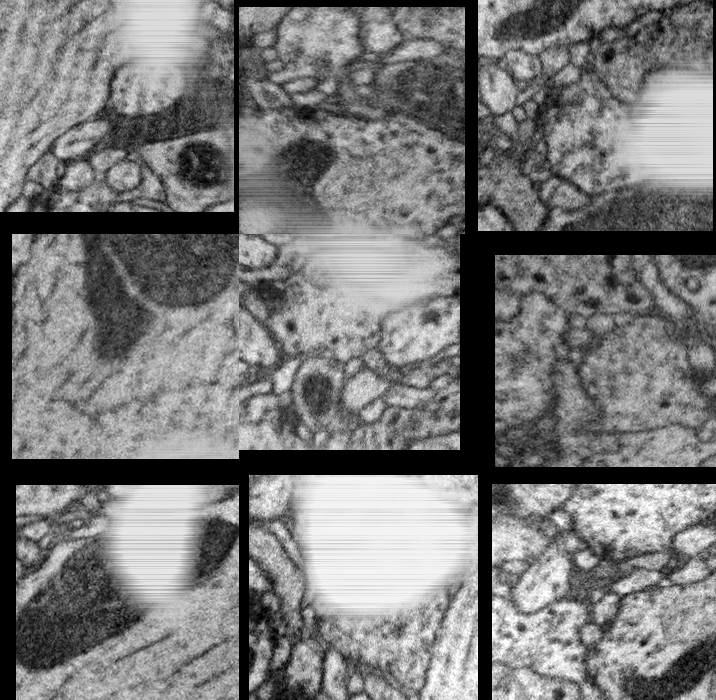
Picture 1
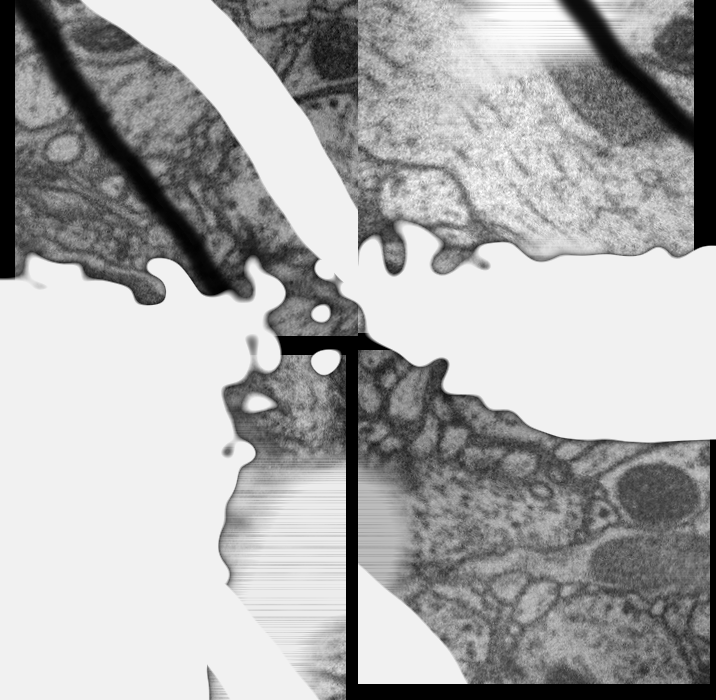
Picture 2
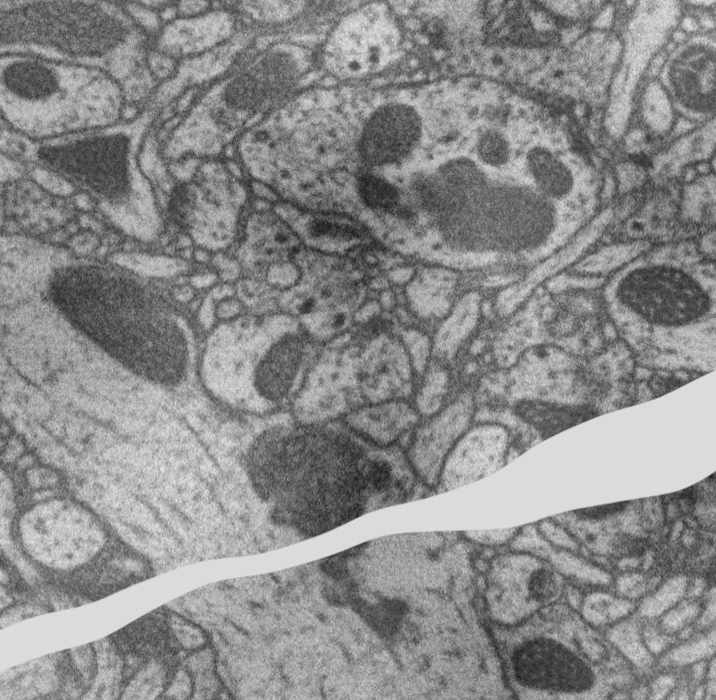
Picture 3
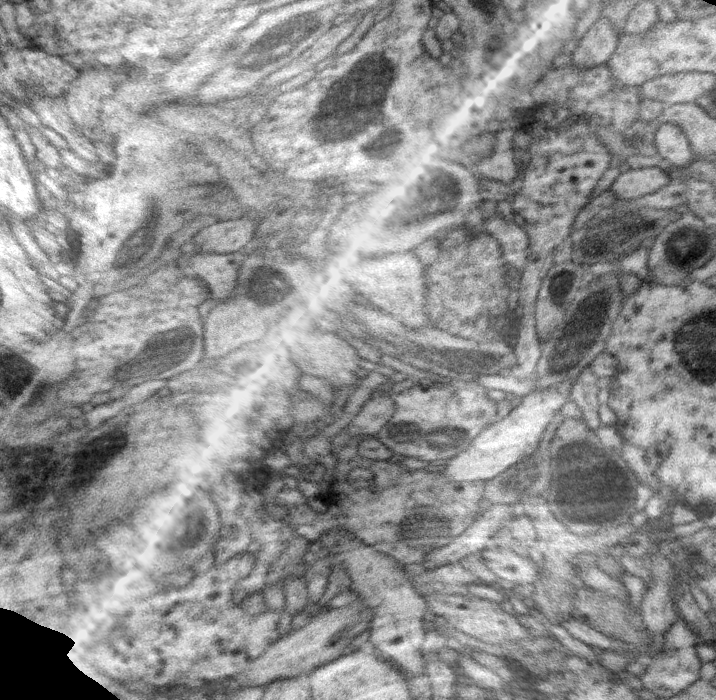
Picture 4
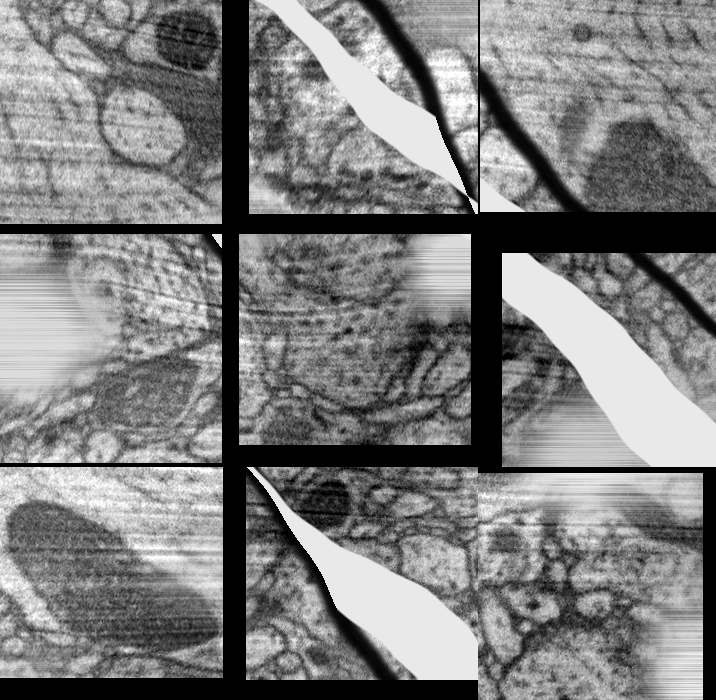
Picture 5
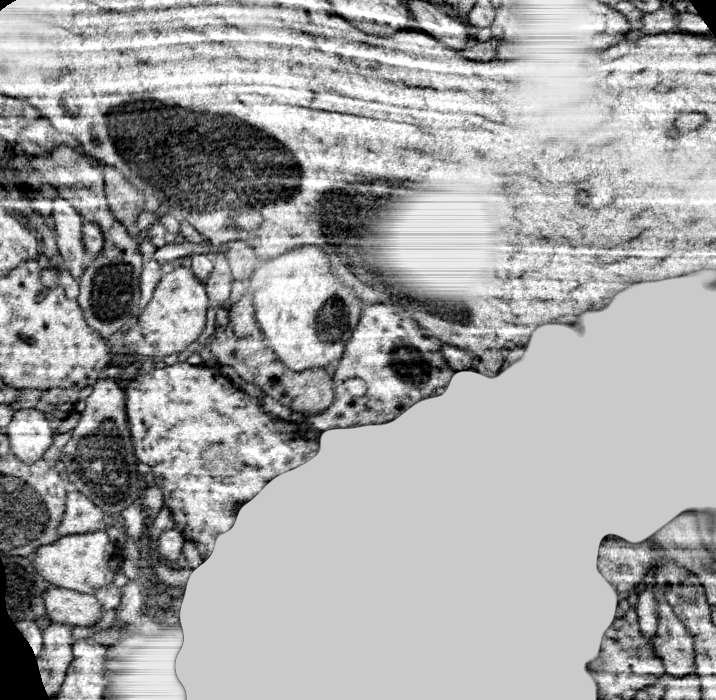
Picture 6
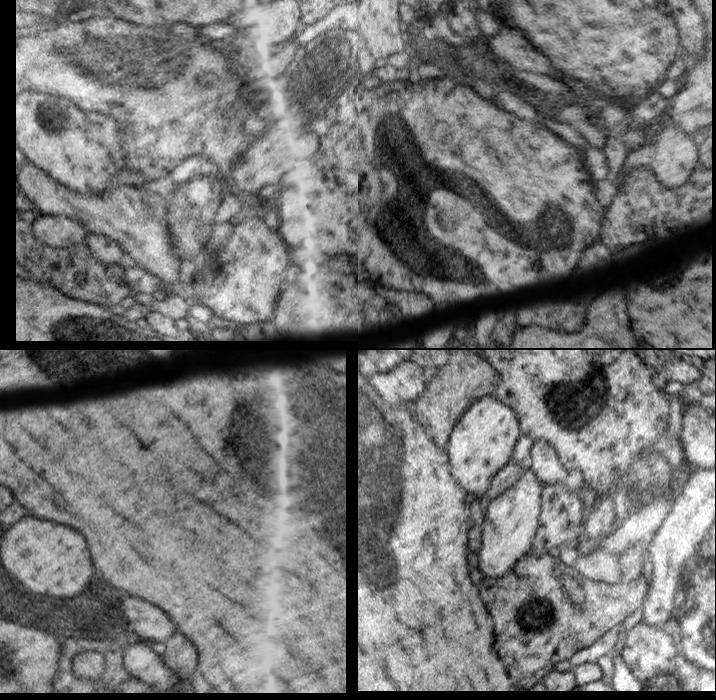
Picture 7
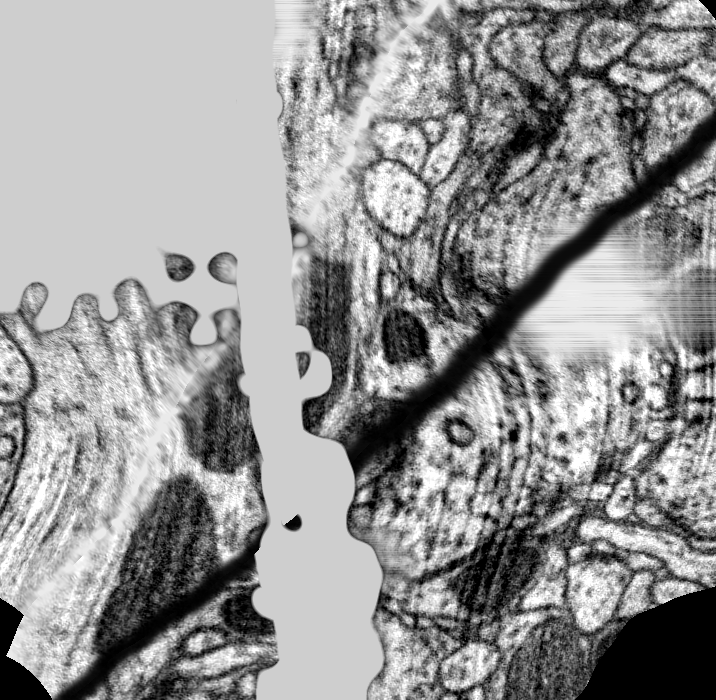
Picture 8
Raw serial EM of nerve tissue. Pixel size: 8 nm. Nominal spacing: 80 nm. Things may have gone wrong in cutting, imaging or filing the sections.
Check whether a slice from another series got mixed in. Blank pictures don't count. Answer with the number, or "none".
4

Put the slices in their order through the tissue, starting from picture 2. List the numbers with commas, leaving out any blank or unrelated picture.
2, 8, 6, 5, 1, 7, 3

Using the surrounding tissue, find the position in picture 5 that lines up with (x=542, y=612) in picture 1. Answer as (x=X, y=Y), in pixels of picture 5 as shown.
(x=496, y=572)

